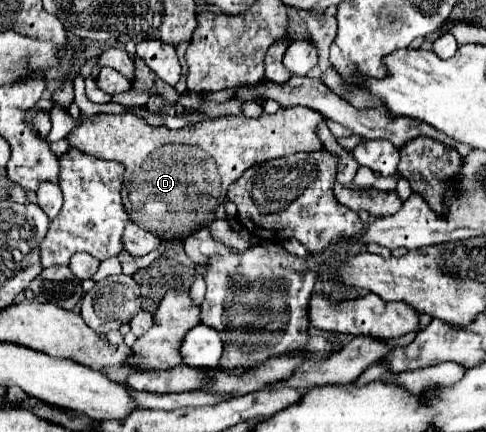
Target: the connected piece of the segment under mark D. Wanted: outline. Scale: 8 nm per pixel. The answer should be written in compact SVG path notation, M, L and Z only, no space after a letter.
M280 107L276 115L264 113L258 119L244 115L218 117L178 131L150 127L130 113L96 113L80 121L66 139L70 149L122 163L122 203L130 219L162 241L174 241L186 239L192 231L214 221L218 205L226 199L228 185L240 179L248 167L274 157L324 149L316 135L320 123L324 123L324 117L308 107Z

